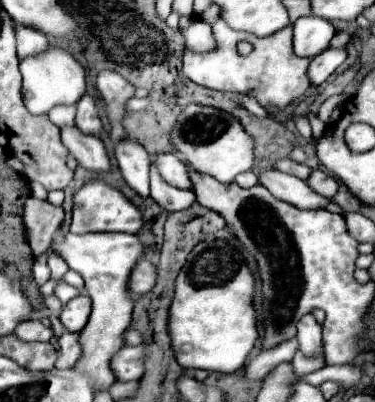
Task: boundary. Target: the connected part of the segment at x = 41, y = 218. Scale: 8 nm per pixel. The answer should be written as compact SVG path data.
M28 198L24 206L24 224L28 228L26 240L32 248L34 258L40 258L48 250L62 220L64 210L60 206L52 206L46 200L38 198Z

